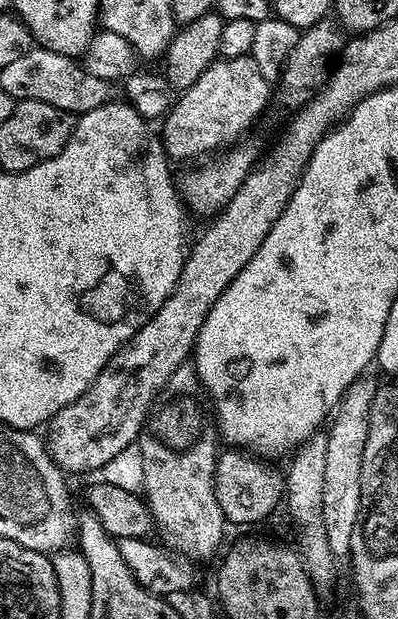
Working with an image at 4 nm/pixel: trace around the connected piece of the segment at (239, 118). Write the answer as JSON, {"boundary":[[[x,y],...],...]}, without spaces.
{"boundary":[[[249,54],[235,58],[219,57],[218,61],[204,68],[200,80],[196,80],[192,88],[181,91],[177,95],[176,101],[171,105],[170,113],[161,123],[161,126],[163,125],[162,130],[160,129],[162,149],[166,151],[166,156],[171,163],[197,163],[215,152],[221,152],[235,145],[243,136],[249,135],[246,133],[253,128],[254,121],[265,112],[269,102],[272,102],[272,84],[264,80],[264,75],[260,72],[260,67],[257,66],[254,58]]]}

